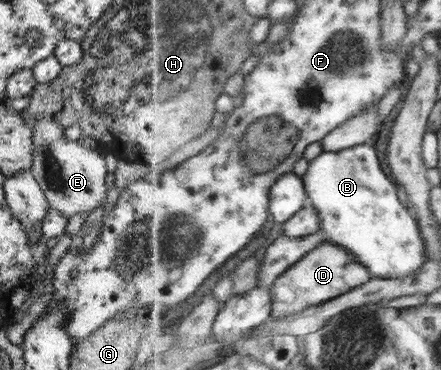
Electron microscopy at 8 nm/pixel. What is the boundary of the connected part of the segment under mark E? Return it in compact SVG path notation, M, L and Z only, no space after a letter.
M41 118L31 131L32 163L30 171L39 185L48 206L66 218L87 215L103 204L112 179L106 172L104 157L95 150L64 138L64 128L51 118Z

